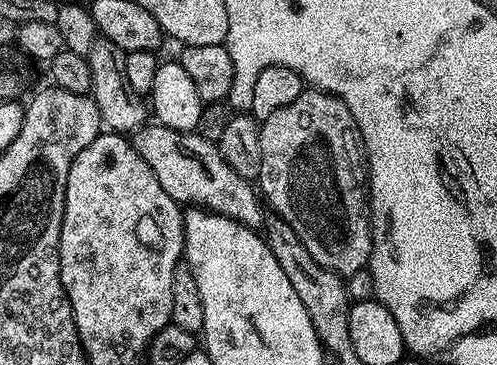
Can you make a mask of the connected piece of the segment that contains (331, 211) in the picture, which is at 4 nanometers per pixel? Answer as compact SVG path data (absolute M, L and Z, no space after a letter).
M304 88L303 93L297 95L297 99L293 99L293 103L289 103L289 107L281 107L281 111L273 111L273 115L262 118L259 127L259 138L261 139L261 171L257 178L257 189L262 200L269 206L270 212L281 218L285 223L289 223L289 227L293 227L297 239L301 239L301 243L305 243L305 249L309 251L309 255L313 255L313 259L317 259L317 263L321 263L321 267L338 273L344 279L352 277L357 271L368 268L371 260L369 174L363 148L363 136L359 134L359 128L347 104L340 97L334 97L332 93L327 93L323 89Z

